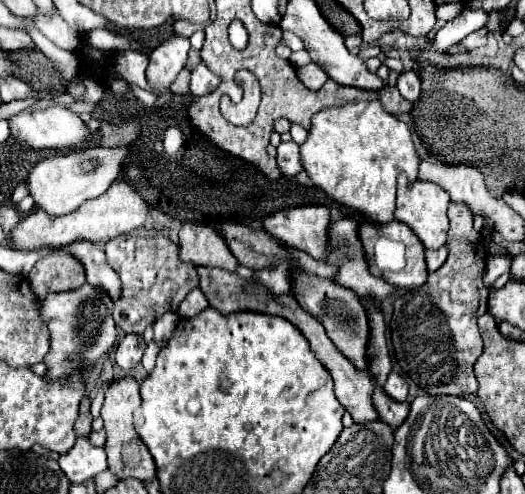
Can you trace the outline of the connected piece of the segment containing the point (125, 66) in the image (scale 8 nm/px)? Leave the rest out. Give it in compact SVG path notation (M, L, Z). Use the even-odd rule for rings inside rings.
M119 53L115 71L127 79L127 83L135 83L141 89L149 89L145 79L147 69L147 55L145 53Z

